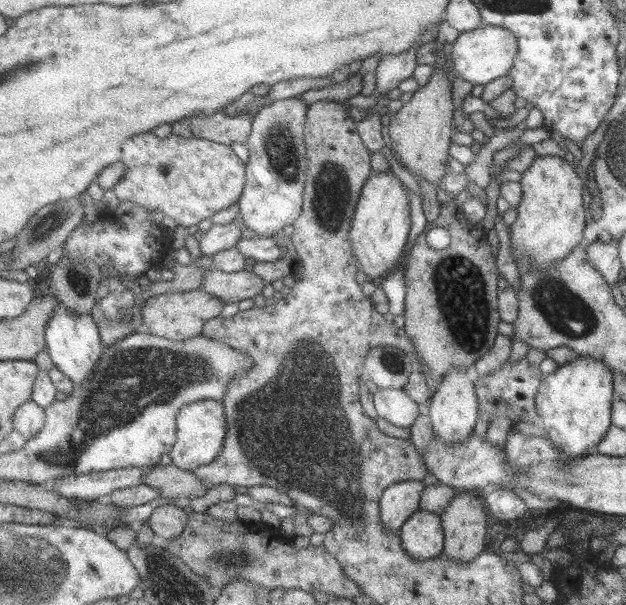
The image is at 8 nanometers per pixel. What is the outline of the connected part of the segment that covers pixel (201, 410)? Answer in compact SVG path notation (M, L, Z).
M200 400L187 404L178 417L178 441L170 452L175 466L193 471L201 466L211 464L224 449L228 437L228 418L225 403L221 400Z

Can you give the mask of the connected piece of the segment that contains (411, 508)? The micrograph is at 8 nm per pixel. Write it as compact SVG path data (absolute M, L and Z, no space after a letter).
M406 480L388 486L381 501L384 523L400 532L405 522L421 509L422 492L421 480Z

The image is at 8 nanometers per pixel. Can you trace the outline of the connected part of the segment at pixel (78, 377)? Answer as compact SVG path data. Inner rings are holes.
M60 301L56 314L48 324L46 341L48 342L46 351L53 360L53 364L61 372L64 372L75 383L76 387L83 385L96 372L104 349L106 349L100 335L100 327L92 315L77 314Z

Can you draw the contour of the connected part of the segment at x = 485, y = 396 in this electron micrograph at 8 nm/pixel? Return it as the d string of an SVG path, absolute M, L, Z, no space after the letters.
M523 357L521 360L507 360L505 364L498 366L497 370L484 376L478 376L474 372L470 372L470 376L478 399L478 414L481 413L488 422L494 414L494 402L504 400L518 420L537 424L539 417L536 414L534 399L542 378L538 365L531 364Z

